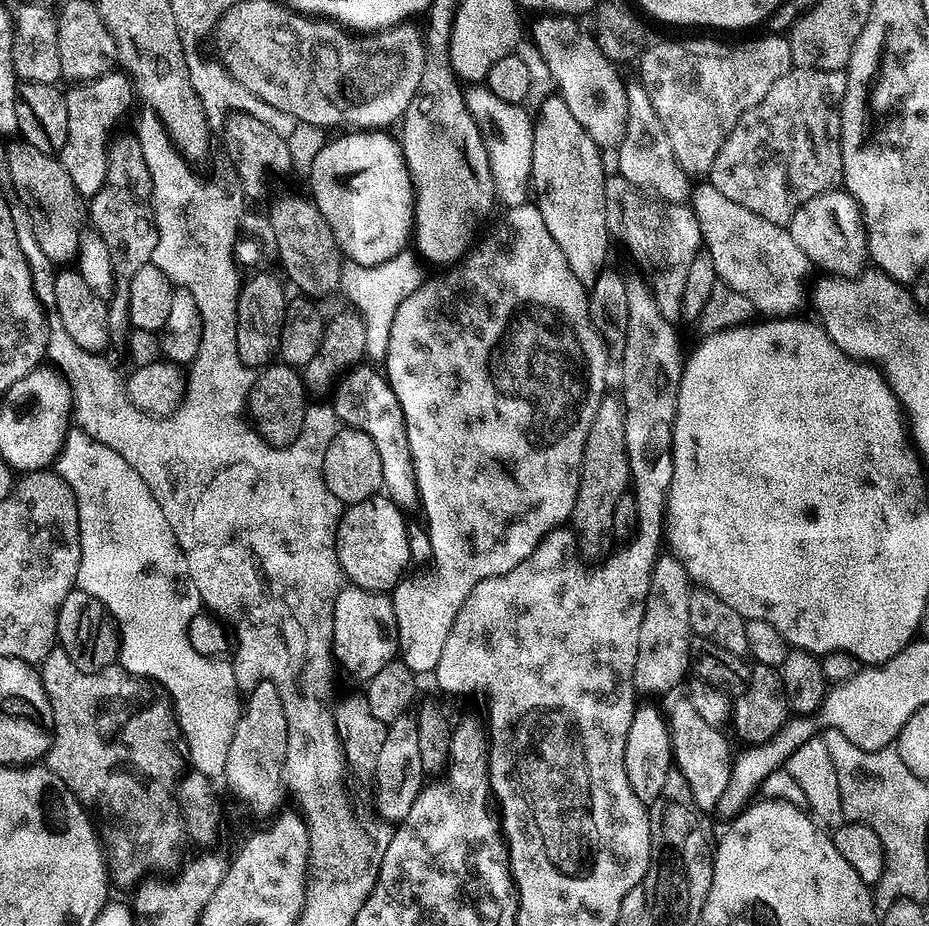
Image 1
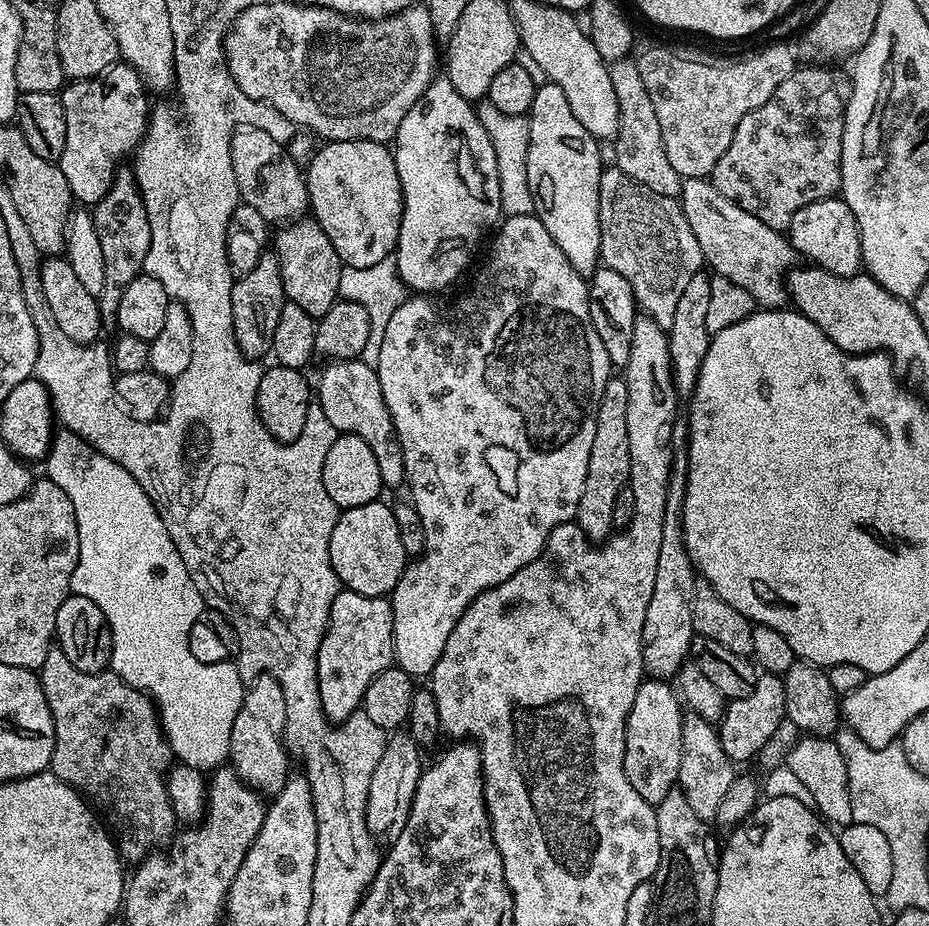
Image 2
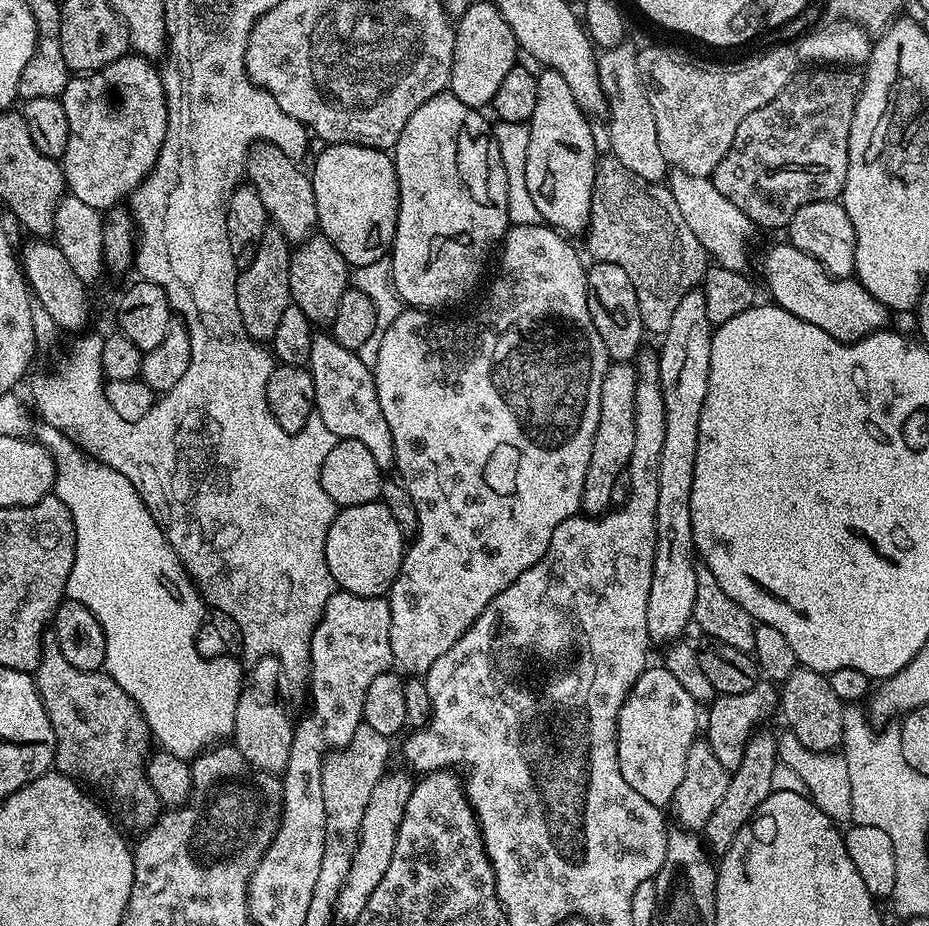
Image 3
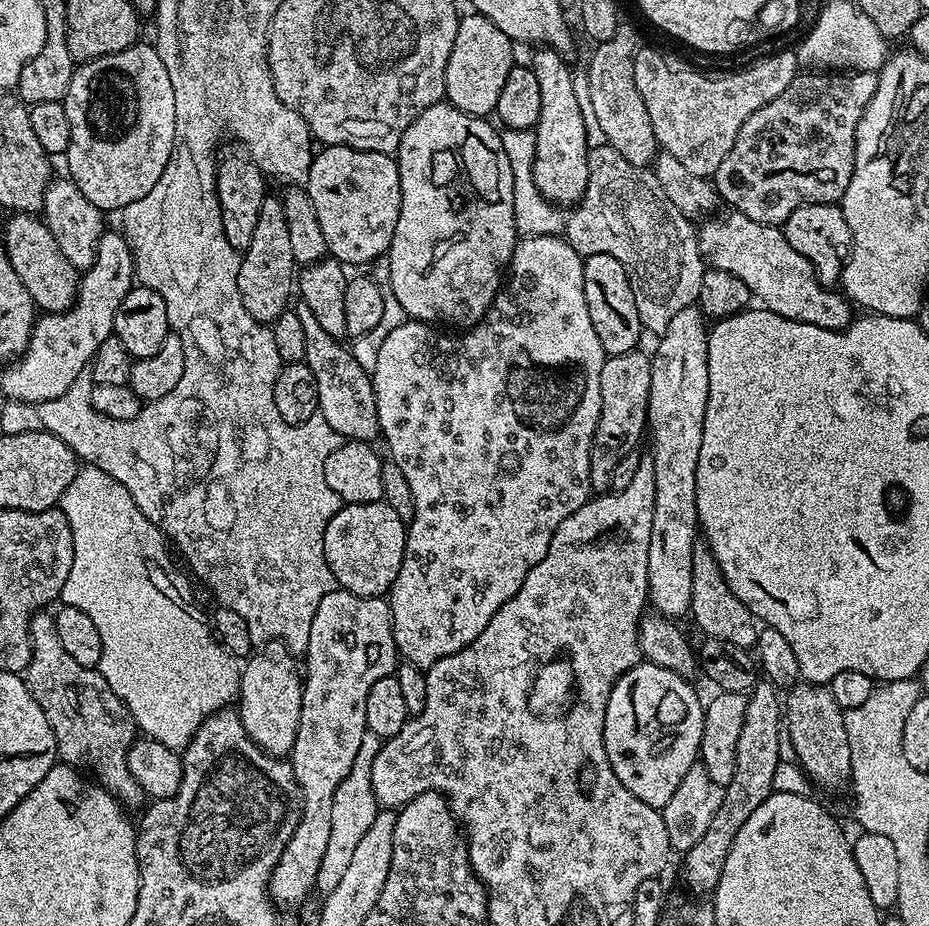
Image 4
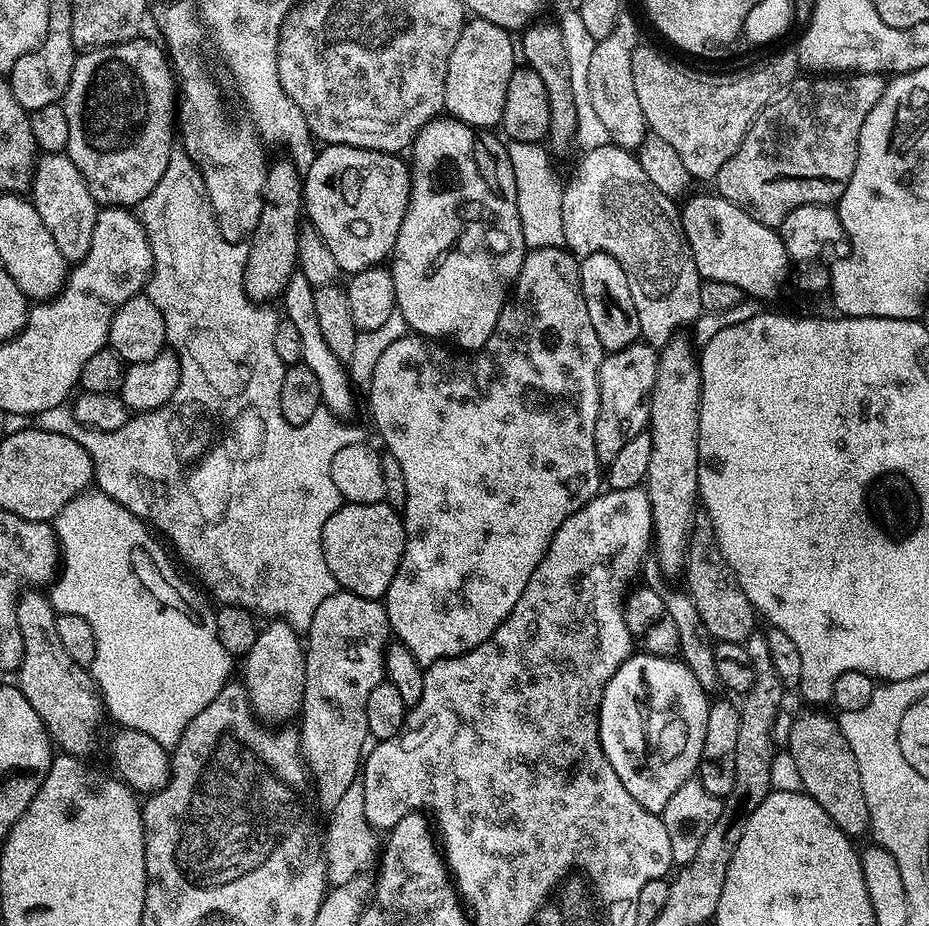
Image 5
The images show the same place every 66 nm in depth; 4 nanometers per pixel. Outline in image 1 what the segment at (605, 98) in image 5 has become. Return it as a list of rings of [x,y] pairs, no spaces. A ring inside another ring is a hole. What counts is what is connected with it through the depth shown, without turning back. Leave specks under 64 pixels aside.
[[[639,79],[627,81],[628,89],[628,118],[626,130],[616,148],[618,152],[619,176],[626,178],[641,192],[649,193],[657,200],[669,200],[671,204],[682,204],[690,196],[690,177],[678,166],[678,158],[674,158],[674,150],[670,150],[670,138],[666,138],[666,130],[650,102],[650,94],[646,94]]]

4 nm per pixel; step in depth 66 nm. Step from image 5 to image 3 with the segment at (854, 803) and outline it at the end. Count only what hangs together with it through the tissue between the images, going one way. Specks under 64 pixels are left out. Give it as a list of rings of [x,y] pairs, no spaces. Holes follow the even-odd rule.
[[[799,666],[778,688],[778,708],[784,711],[787,731],[802,742],[808,750],[835,753],[843,745],[842,714],[845,705],[841,704],[838,694],[830,690],[827,675]]]

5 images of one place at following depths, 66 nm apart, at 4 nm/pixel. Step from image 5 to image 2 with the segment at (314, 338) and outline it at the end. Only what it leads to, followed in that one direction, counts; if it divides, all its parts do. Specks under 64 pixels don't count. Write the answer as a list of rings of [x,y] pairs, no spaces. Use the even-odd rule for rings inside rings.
[[[360,358],[355,360],[337,360],[327,365],[329,368],[320,376],[320,392],[318,388],[318,400],[320,396],[320,412],[326,418],[330,418],[330,426],[337,433],[355,432],[363,438],[374,450],[374,458],[378,458],[378,470],[382,474],[385,485],[389,489],[403,485],[406,480],[404,472],[404,454],[400,448],[400,439],[396,433],[396,426],[392,421],[392,414],[387,406],[387,400],[382,392],[380,379],[375,368],[363,363]]]

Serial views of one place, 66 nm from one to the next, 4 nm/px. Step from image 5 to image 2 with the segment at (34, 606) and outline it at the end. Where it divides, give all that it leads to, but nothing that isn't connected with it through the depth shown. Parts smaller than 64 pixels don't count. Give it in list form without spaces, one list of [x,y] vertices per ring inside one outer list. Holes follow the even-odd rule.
[[[58,646],[48,651],[46,662],[38,670],[38,675],[46,694],[46,702],[52,711],[56,735],[50,771],[59,780],[65,780],[71,788],[87,797],[91,807],[102,817],[103,823],[114,833],[121,857],[129,865],[139,864],[159,845],[156,844],[159,840],[171,841],[178,828],[178,817],[168,797],[166,779],[174,757],[172,747],[164,739],[160,714],[152,697],[128,684],[111,670],[78,670]]]

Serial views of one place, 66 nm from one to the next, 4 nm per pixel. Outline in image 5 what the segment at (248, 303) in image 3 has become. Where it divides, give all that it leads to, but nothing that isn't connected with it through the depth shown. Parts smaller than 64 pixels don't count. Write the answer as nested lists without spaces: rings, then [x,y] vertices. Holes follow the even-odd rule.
[[[281,158],[281,160],[277,162],[277,164],[276,161],[269,163],[268,173],[266,174],[266,186],[262,190],[262,198],[264,199],[264,201],[262,202],[262,214],[258,214],[258,226],[254,226],[252,235],[247,241],[248,257],[246,258],[246,266],[244,267],[244,289],[246,290],[246,294],[248,295],[249,300],[261,306],[264,306],[269,302],[272,302],[268,300],[279,301],[284,295],[284,291],[286,290],[286,286],[290,282],[290,278],[297,275],[298,272],[296,266],[296,255],[298,254],[298,234],[300,233],[300,229],[302,227],[302,209],[304,207],[304,182],[302,179],[302,173],[300,173],[299,170],[297,170],[295,166],[292,165],[290,160]]]

